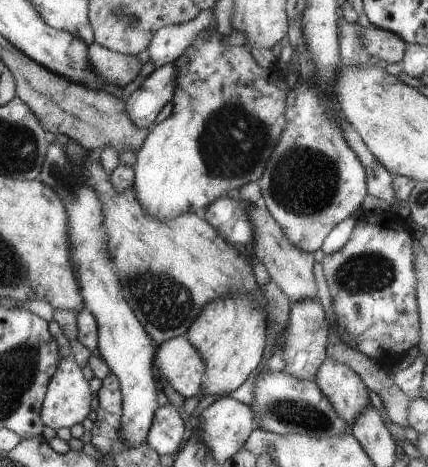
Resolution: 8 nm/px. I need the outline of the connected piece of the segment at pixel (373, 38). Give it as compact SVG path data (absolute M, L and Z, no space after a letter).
M374 26L364 28L362 37L369 55L379 57L385 64L400 63L408 47L395 33Z

